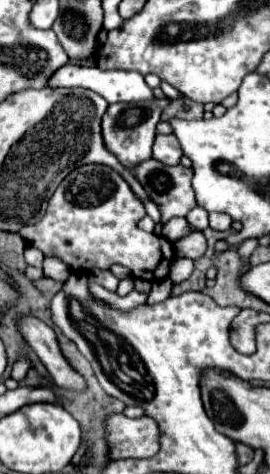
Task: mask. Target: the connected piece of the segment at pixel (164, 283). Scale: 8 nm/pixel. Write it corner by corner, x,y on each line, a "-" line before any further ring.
165,277
165,279
161,279
161,281
155,281
155,283
151,285
151,293
149,293
147,305
155,305
155,303
165,301
165,299
171,295
171,287
173,287
173,283
171,283
169,277

